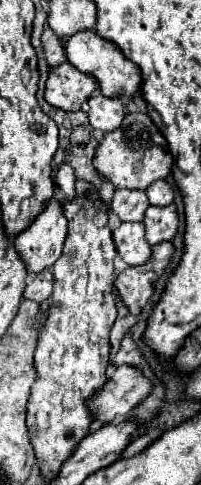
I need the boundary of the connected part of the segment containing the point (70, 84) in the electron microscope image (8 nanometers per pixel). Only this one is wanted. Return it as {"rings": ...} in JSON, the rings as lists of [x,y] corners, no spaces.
{"rings":[[[60,63],[50,69],[44,99],[64,111],[78,111],[82,103],[98,89],[90,75],[78,71],[72,63]]]}

